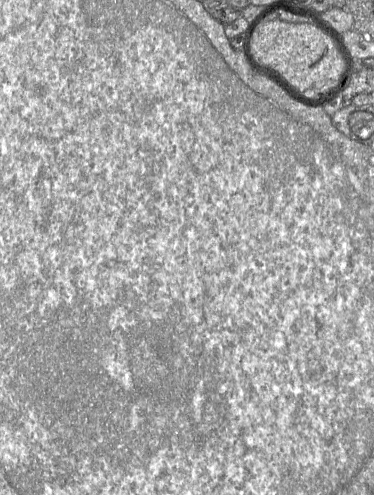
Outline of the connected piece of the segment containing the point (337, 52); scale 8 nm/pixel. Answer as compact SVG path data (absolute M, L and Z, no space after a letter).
M265 20L252 35L250 51L257 61L278 71L306 96L335 87L349 66L339 40L329 30L312 23Z

